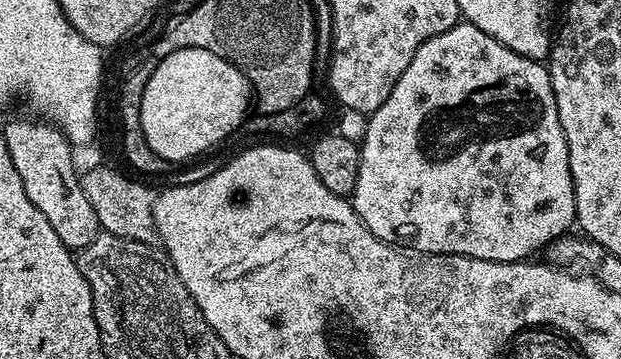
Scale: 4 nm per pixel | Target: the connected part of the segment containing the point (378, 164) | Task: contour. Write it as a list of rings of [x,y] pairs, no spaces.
[[[460,22],[454,24],[445,34],[429,38],[413,54],[413,62],[405,69],[405,74],[397,78],[393,94],[381,102],[376,112],[370,113],[365,138],[359,153],[361,170],[357,174],[357,186],[349,199],[355,212],[365,222],[367,229],[384,244],[402,246],[419,254],[438,254],[440,256],[472,256],[482,260],[492,260],[502,264],[516,263],[517,258],[527,258],[530,252],[546,249],[557,236],[570,233],[575,219],[575,195],[573,178],[569,170],[569,150],[565,134],[561,130],[561,118],[557,118],[557,102],[553,98],[551,73],[538,60],[530,60],[489,38],[477,26]]]

